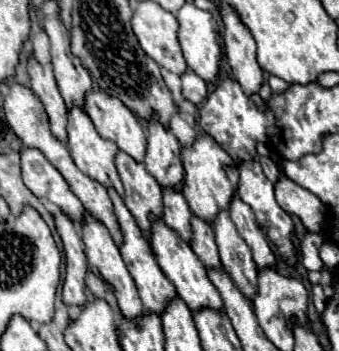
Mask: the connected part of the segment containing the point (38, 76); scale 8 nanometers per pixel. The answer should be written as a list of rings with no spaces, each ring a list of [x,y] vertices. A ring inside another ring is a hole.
[[[29,59],[29,75],[31,75],[33,91],[49,115],[51,133],[61,143],[67,143],[67,107],[57,89],[57,83],[53,77],[53,67],[41,65],[35,59]]]

